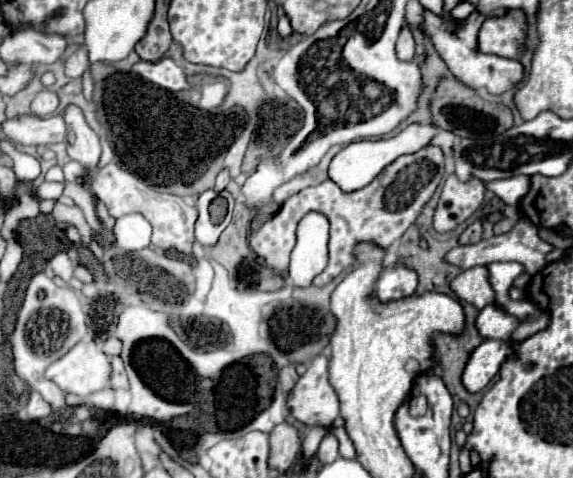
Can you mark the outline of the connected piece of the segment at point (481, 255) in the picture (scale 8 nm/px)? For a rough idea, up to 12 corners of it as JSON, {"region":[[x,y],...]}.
{"region":[[520,219],[506,233],[454,247],[446,263],[460,269],[518,261],[534,275],[552,247]]}

